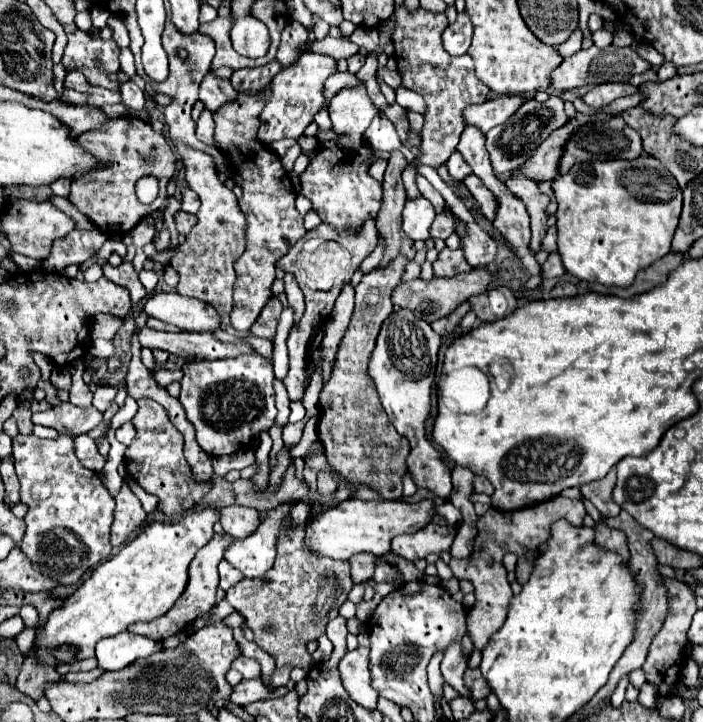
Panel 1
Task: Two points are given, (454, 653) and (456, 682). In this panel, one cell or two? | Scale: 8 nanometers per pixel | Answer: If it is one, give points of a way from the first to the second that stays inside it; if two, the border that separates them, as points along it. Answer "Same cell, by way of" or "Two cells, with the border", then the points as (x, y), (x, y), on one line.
Same cell, by way of (461, 666)

